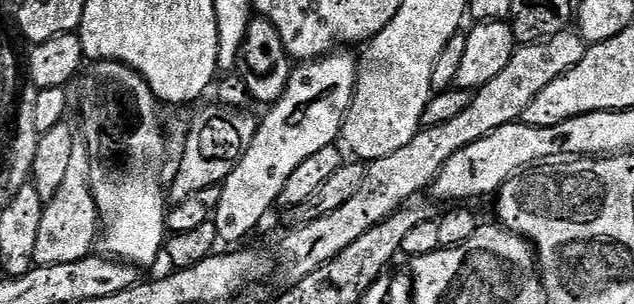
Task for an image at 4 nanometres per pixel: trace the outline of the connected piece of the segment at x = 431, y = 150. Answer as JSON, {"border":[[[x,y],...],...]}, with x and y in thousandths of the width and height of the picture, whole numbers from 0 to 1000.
{"border":[[[909,99],[880,105],[864,132],[850,132],[845,145],[820,145],[804,204],[798,204],[792,243],[773,257],[759,289],[749,293],[744,342],[735,349],[727,372],[708,395],[683,405],[683,421],[670,418],[631,493],[585,530],[579,543],[571,612],[558,651],[546,664],[546,678],[516,697],[508,717],[475,737],[472,750],[462,750],[453,766],[456,776],[442,803],[442,855],[448,865],[450,901],[461,908],[454,914],[470,924],[489,901],[489,888],[502,888],[502,875],[546,822],[552,796],[565,796],[577,757],[596,743],[596,730],[629,697],[645,668],[644,641],[659,628],[669,602],[670,615],[718,500],[754,467],[754,454],[773,441],[773,428],[785,414],[819,398],[830,349],[836,349],[842,309],[909,217],[921,188],[923,168],[921,122]]]}

